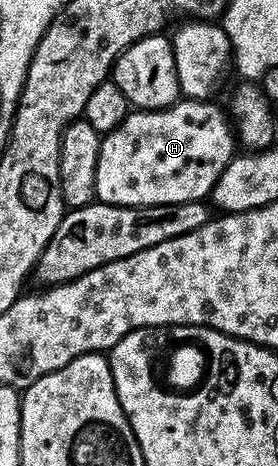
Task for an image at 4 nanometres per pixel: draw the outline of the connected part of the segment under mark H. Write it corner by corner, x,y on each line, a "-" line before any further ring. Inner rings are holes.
181,98
169,108
130,111
121,125
101,137
95,166
96,199
115,206
205,200
235,155
235,129
226,109
215,103

